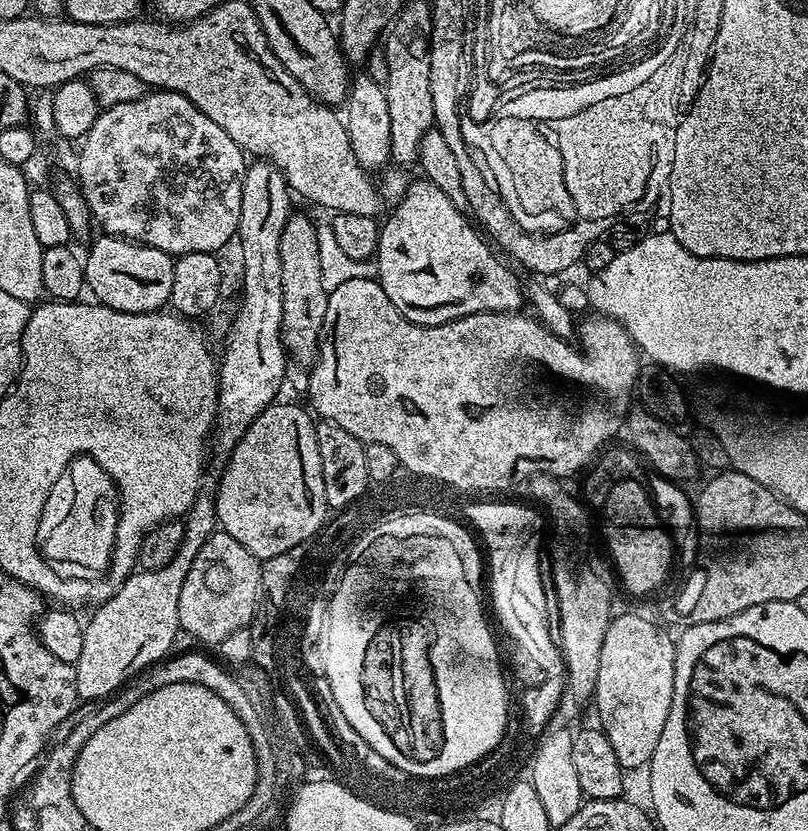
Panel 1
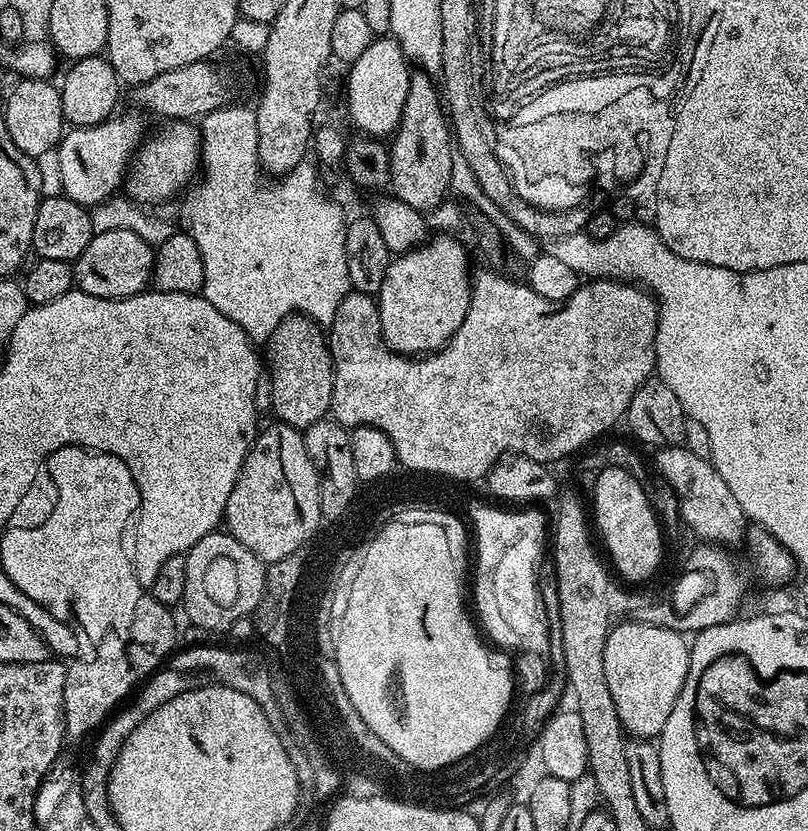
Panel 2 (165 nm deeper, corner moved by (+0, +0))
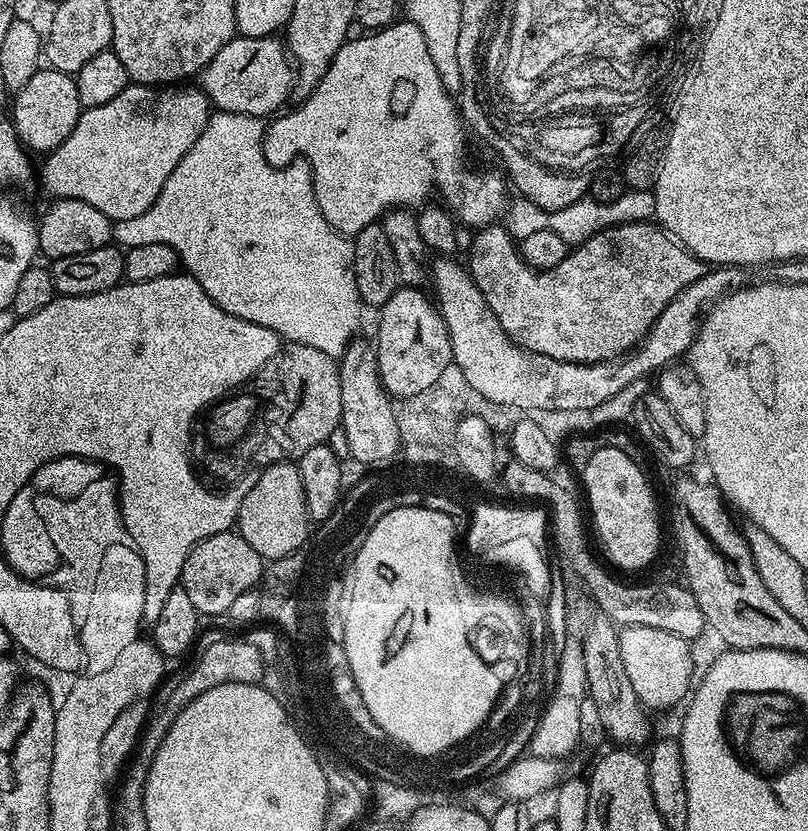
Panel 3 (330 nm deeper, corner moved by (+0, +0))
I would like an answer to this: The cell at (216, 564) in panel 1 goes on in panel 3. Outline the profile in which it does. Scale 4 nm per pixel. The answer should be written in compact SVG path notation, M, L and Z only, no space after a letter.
M229 530L198 541L193 546L186 558L179 583L186 594L190 594L190 602L194 602L201 617L223 617L233 605L234 598L253 591L260 584L265 567L265 561L256 553L254 546L250 546L250 542L246 542L235 531Z

